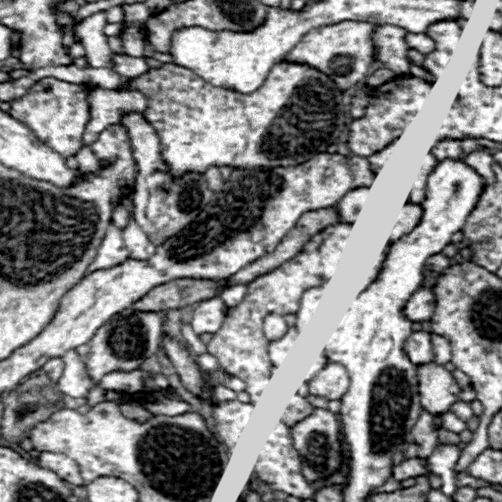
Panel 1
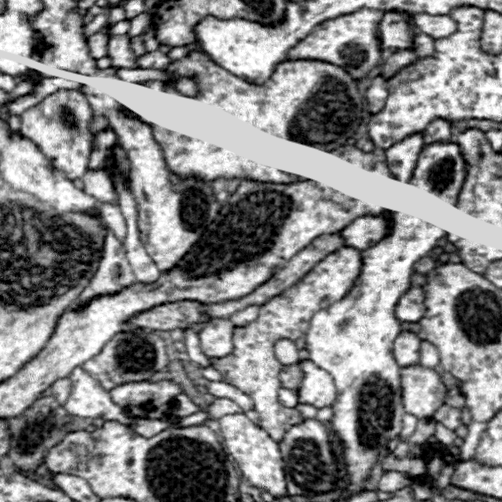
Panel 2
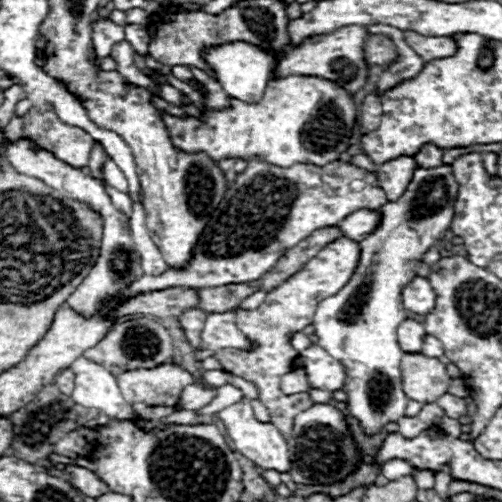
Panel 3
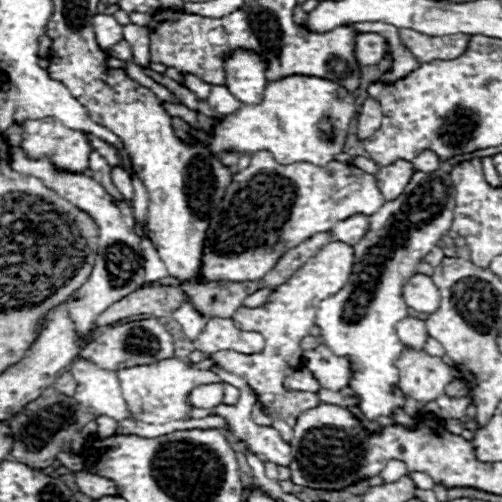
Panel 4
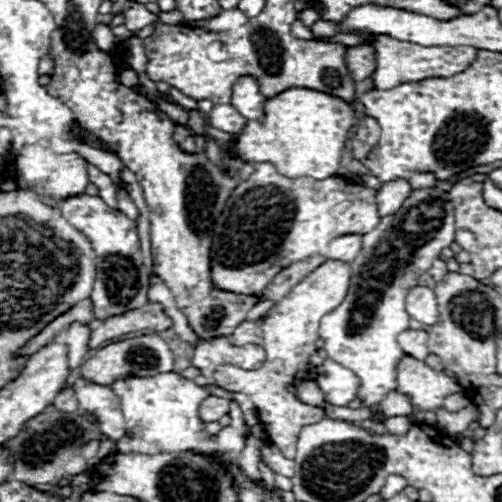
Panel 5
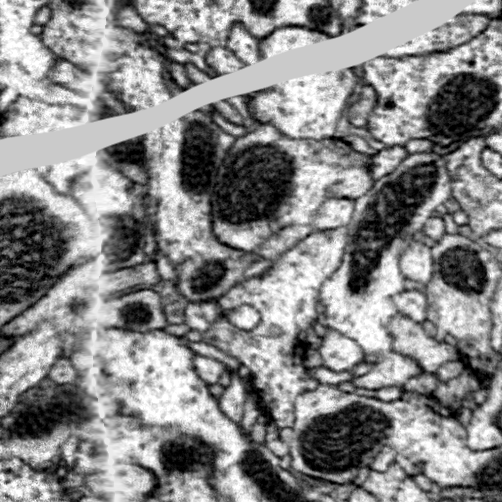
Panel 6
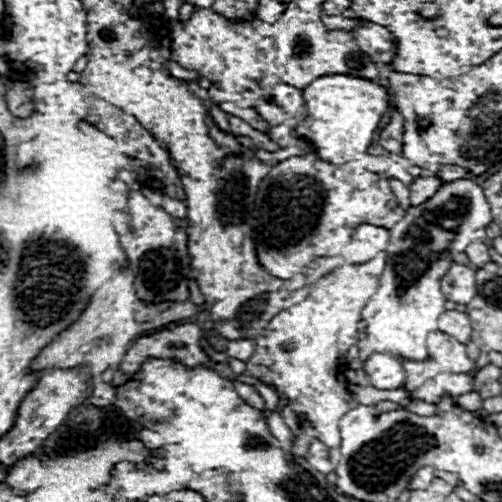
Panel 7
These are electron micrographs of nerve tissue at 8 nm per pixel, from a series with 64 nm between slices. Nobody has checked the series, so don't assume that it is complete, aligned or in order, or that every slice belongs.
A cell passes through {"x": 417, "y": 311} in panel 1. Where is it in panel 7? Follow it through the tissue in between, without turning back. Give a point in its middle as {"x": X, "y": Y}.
{"x": 458, "y": 285}

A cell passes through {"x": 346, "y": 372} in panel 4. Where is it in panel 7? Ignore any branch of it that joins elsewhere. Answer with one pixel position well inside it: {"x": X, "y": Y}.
{"x": 385, "y": 374}

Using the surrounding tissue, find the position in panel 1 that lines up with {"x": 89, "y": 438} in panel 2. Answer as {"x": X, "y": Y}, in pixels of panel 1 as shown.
{"x": 79, "y": 420}

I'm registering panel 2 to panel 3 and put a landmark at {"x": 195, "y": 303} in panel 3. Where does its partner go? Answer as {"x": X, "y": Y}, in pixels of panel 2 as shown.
{"x": 190, "y": 317}

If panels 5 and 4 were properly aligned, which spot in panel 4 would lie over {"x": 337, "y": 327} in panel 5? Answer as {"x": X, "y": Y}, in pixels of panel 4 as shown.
{"x": 337, "y": 312}

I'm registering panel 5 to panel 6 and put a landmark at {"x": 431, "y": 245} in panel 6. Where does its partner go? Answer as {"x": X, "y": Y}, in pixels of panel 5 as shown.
{"x": 437, "y": 285}

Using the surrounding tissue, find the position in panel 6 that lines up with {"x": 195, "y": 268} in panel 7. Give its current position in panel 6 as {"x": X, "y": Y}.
{"x": 155, "y": 233}

